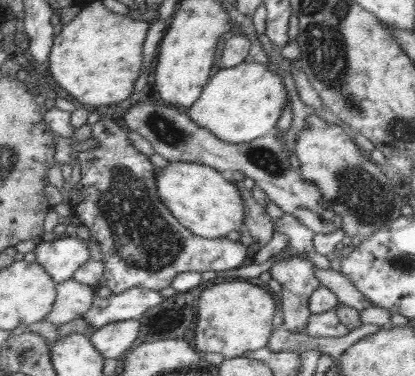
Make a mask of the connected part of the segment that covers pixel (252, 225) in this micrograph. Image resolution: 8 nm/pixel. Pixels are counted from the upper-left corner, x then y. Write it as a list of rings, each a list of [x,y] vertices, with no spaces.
[[[234,180],[233,182],[238,187],[240,196],[244,201],[244,207],[246,207],[244,209],[245,227],[247,227],[247,231],[249,231],[255,242],[261,243],[261,247],[263,247],[275,235],[274,220],[267,214],[265,208],[257,203],[253,195],[249,194],[243,183]]]

